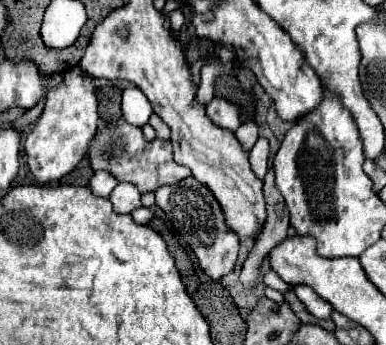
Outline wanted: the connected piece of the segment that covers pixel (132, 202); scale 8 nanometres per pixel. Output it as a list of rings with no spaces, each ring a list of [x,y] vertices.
[[[118,183],[110,193],[110,201],[112,201],[114,213],[132,213],[134,209],[142,207],[140,191],[130,183]]]

